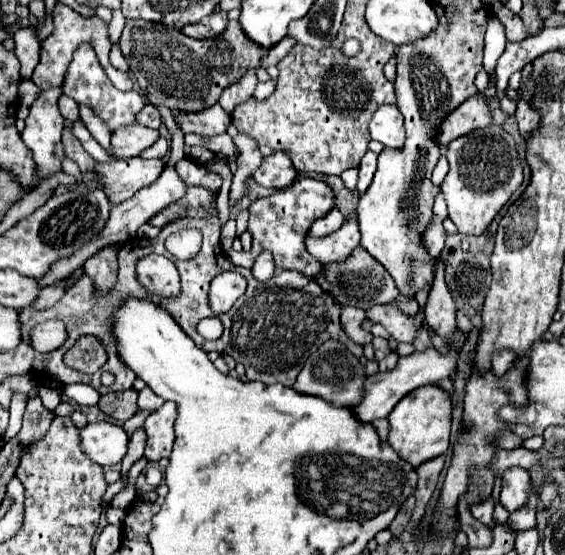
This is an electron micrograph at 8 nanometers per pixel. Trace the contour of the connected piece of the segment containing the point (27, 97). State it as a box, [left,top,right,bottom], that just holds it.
[18,81,40,107]

